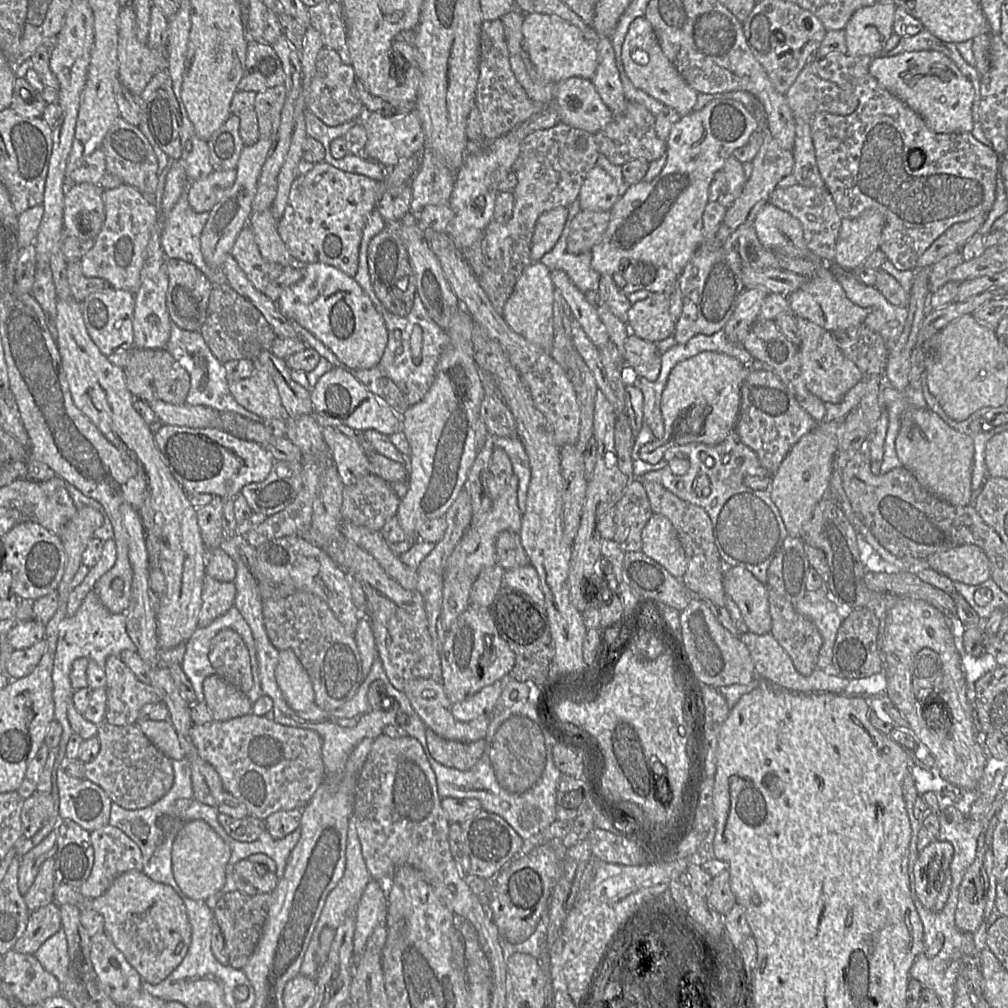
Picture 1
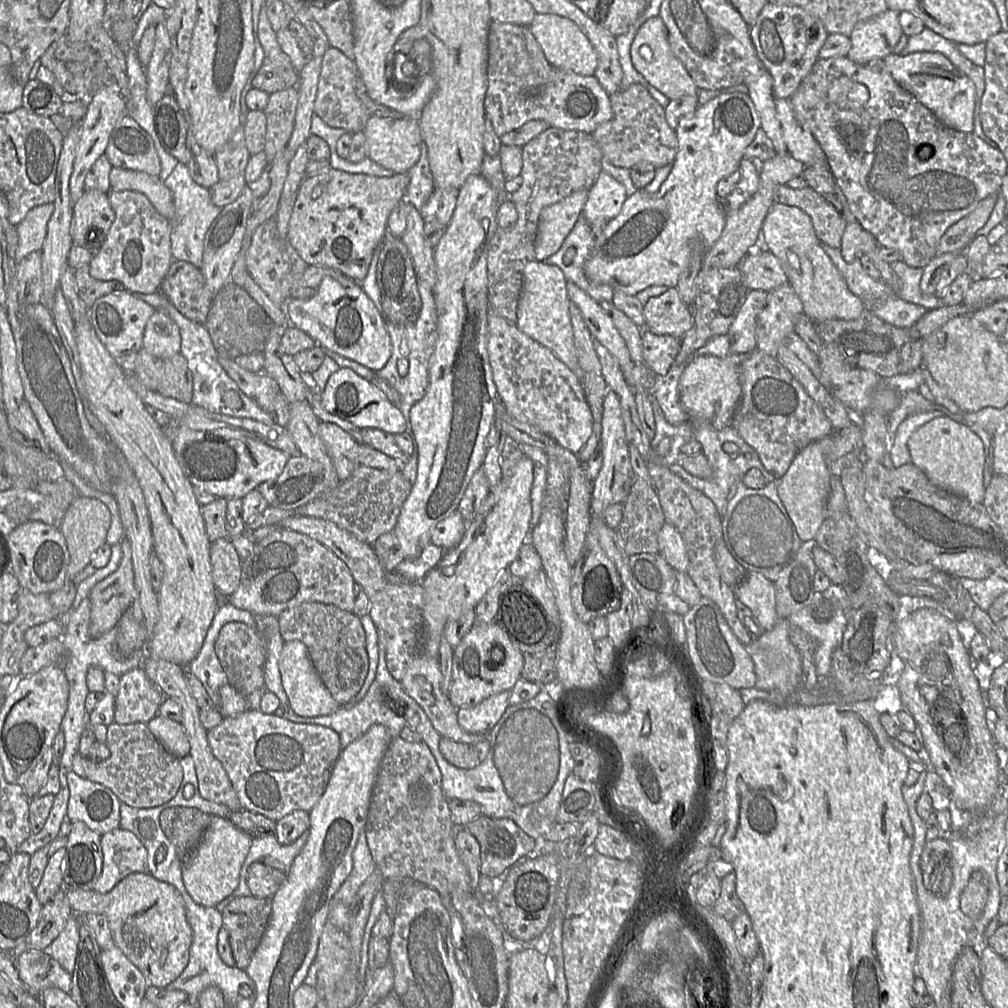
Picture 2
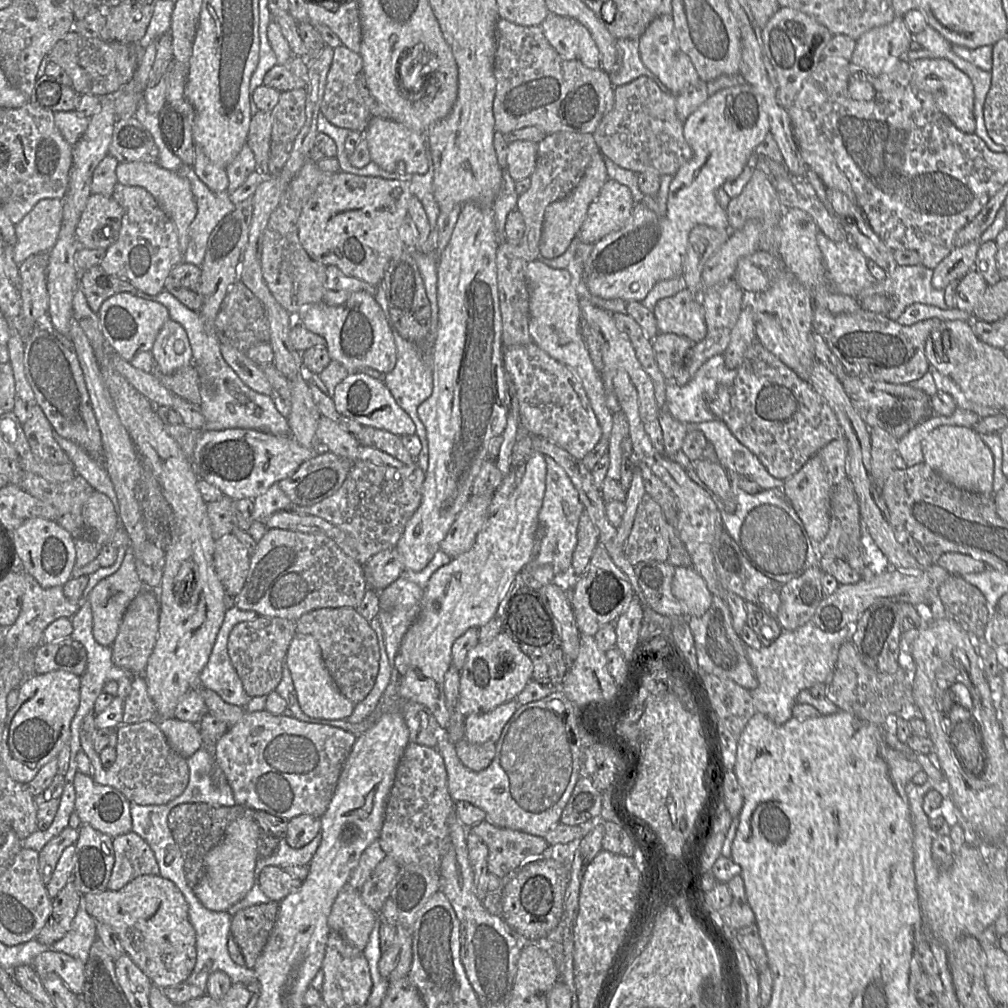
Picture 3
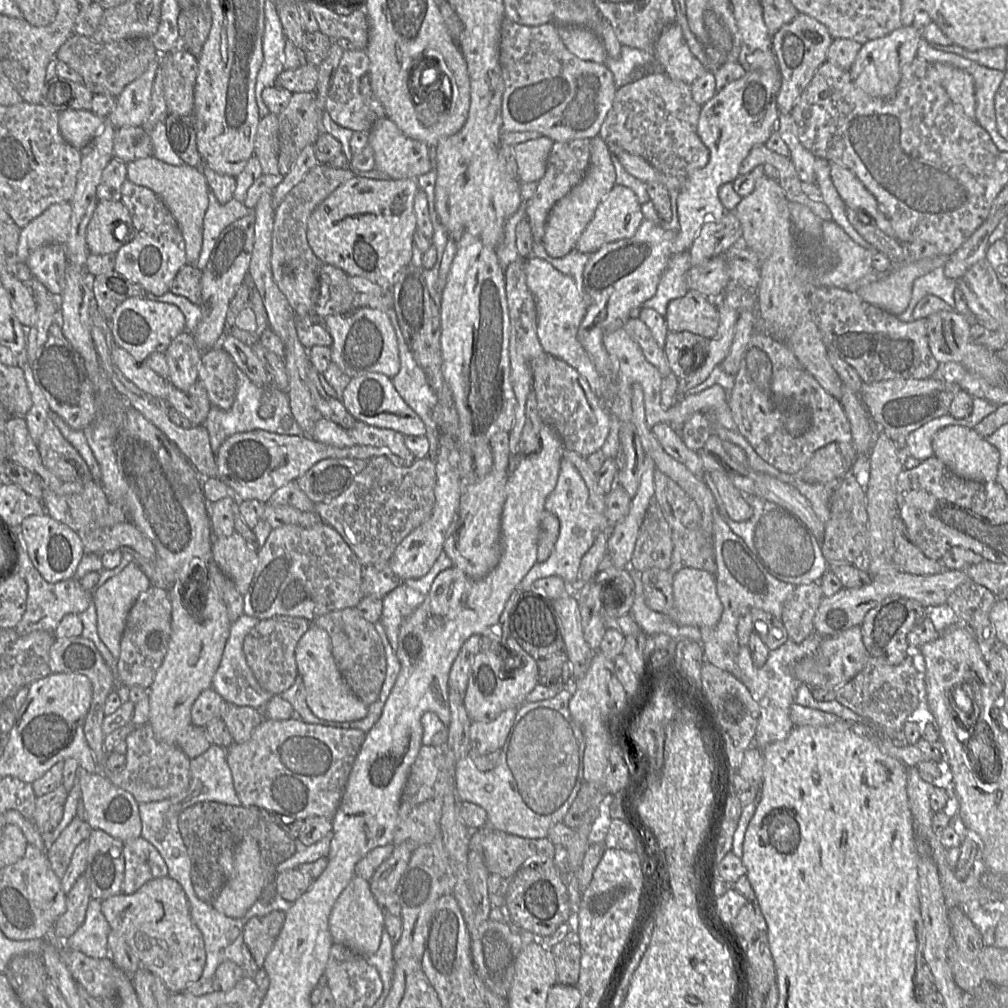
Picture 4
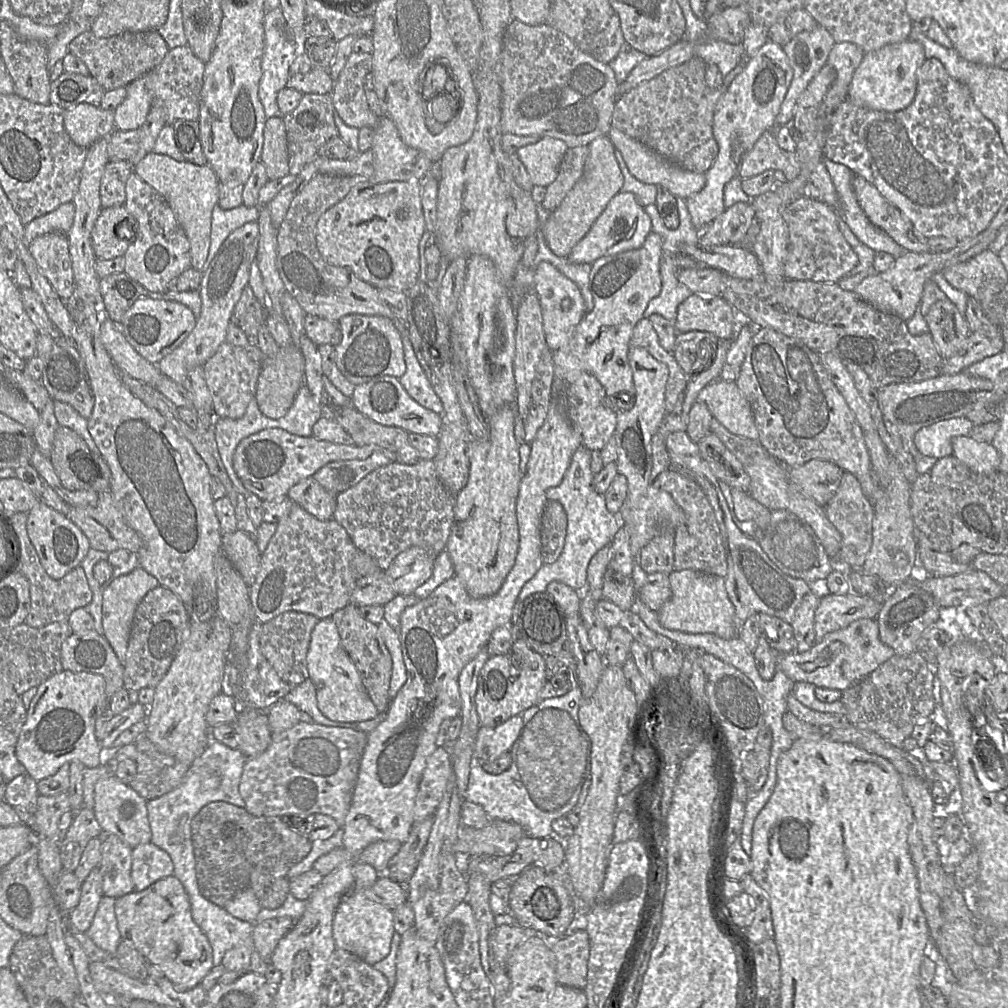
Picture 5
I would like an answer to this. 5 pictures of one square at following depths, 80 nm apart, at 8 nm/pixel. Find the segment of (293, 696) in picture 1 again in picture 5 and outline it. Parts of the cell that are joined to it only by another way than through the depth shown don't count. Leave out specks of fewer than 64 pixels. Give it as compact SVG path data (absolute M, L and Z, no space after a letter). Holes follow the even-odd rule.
M331 617L320 619L311 633L306 657L308 679L316 689L317 705L328 719L337 722L363 722L380 712L367 693L361 675L341 644L341 638Z

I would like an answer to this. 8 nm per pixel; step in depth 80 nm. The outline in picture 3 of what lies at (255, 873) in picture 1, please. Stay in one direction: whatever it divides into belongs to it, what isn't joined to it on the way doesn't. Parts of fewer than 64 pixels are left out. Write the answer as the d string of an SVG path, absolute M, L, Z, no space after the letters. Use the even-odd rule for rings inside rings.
M265 866L257 875L257 885L270 899L280 902L302 885L302 880L293 877L277 866Z

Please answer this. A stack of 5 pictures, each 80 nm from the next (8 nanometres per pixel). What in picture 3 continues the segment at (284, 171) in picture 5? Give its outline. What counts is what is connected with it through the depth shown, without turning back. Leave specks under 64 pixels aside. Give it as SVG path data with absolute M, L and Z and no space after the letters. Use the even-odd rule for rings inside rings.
M255 111L253 114L247 145L254 153L258 170L266 171L271 146L272 117L270 112Z

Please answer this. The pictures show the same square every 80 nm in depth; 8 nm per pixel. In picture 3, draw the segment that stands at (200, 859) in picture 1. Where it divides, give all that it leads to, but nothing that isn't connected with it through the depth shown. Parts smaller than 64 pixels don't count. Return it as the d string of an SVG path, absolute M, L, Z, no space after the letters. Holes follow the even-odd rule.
M237 819L226 828L222 840L204 858L204 874L192 887L195 896L209 910L226 912L257 884L257 838L260 826L252 819Z

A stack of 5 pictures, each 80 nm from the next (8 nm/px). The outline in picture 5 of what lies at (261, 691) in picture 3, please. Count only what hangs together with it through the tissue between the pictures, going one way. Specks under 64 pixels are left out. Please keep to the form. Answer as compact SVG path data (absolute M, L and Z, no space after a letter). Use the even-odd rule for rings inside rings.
M288 611L261 624L259 636L260 652L277 675L292 687L296 687L308 678L306 657L311 633L319 621L320 619L312 614Z

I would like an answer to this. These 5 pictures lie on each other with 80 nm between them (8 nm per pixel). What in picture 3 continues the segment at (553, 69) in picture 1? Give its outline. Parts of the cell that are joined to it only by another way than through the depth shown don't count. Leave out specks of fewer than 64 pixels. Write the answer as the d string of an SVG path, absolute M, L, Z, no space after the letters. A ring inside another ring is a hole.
M549 13L540 24L543 33L567 60L577 60L590 69L600 68L600 53L589 30L578 21Z

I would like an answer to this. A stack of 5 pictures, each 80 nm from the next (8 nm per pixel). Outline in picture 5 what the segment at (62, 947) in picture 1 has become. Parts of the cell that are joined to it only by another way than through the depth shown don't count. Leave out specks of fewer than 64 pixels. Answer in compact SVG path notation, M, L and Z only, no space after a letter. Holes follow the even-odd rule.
M102 897L91 926L85 932L99 948L112 955L122 941L115 915L115 899Z

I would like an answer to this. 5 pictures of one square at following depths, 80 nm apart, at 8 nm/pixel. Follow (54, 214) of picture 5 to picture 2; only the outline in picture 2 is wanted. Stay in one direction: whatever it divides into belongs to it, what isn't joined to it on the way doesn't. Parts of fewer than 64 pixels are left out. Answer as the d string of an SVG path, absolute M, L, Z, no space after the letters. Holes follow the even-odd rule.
M53 202L38 205L32 208L16 225L18 247L15 261L17 264L28 254L42 249L47 234L48 222L53 211Z

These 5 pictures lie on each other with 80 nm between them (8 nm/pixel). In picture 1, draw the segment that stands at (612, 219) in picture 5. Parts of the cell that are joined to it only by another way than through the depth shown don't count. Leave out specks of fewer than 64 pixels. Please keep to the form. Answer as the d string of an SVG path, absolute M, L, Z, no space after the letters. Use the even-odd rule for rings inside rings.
M596 165L588 172L577 200L583 210L606 212L612 209L619 198L615 180Z

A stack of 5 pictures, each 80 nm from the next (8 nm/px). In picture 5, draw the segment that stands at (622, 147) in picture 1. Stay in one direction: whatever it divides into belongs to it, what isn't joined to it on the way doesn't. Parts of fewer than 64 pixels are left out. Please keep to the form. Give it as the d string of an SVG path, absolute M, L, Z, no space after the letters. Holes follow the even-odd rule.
M693 56L619 95L611 117L611 128L620 130L685 170L706 172L719 151L712 130L713 115L726 89L724 86L707 86L706 68L703 59Z

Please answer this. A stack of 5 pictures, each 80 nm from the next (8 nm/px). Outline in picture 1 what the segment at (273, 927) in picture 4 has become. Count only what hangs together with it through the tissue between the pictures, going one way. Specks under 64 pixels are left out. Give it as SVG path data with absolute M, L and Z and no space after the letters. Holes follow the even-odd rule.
M237 889L222 890L214 900L212 908L214 920L220 927L229 964L236 969L243 969L254 952L265 925L272 893L248 895Z

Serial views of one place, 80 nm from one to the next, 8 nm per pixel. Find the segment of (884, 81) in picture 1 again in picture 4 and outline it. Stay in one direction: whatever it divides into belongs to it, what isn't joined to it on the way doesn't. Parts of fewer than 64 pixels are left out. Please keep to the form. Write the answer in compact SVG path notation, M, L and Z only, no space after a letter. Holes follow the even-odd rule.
M929 63L927 77L939 83L951 101L975 120L975 86L970 74L944 63Z

